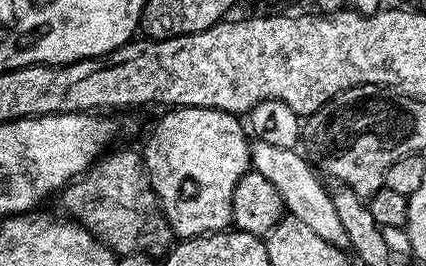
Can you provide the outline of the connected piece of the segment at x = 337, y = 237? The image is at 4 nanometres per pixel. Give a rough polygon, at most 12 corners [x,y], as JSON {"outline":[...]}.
{"outline":[[255,141],[253,173],[289,217],[334,246],[347,241],[332,194],[294,148]]}

